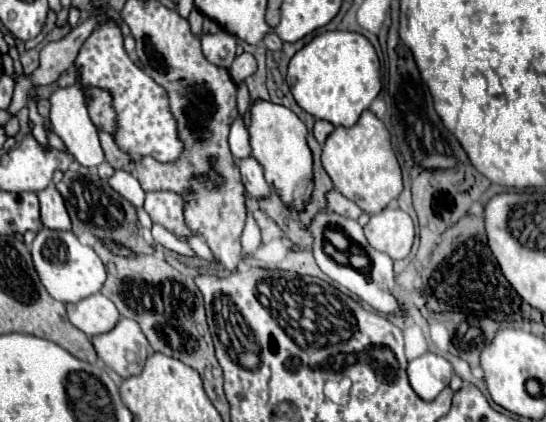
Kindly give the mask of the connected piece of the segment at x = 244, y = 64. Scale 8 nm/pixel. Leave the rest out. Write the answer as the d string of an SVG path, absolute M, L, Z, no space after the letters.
M242 53L242 55L238 55L238 57L234 59L234 63L232 63L232 67L230 67L228 71L230 71L232 79L234 79L236 83L240 83L240 81L244 81L246 77L250 77L252 73L256 73L256 59L254 59L250 53Z

